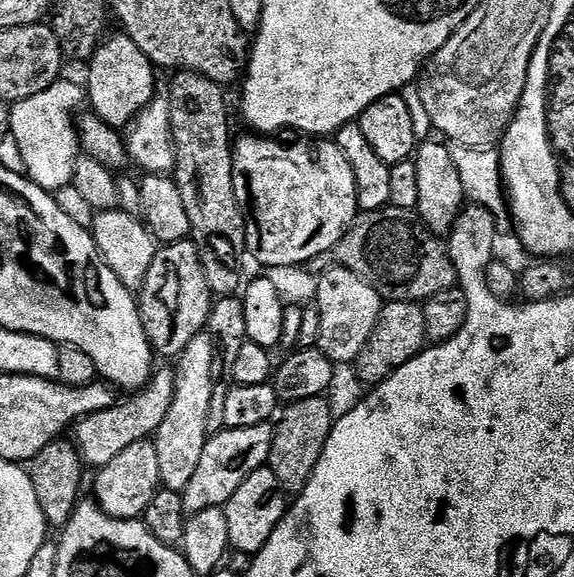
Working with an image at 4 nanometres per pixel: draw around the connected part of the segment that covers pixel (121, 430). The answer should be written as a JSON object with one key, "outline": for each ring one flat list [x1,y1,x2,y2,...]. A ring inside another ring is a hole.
{"outline":[[167,367,160,371,158,368,152,374,151,382,143,390,134,392,128,398,131,399,128,403,116,402,115,406,101,409,101,413,86,415,75,424,73,446,88,468,98,469,109,465,113,457,121,454,121,449,129,449,129,445,137,445,137,441,151,439,155,435,173,403,175,371]]}

